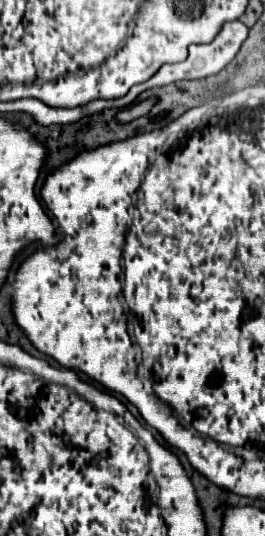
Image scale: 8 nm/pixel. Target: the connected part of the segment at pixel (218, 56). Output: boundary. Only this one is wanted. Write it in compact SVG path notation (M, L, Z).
M239 20L227 22L227 24L223 26L223 30L215 36L213 42L209 42L209 44L199 44L199 46L197 46L197 44L191 44L187 60L177 62L177 64L165 64L163 68L159 68L159 72L157 72L155 76L151 76L151 80L147 80L147 82L143 82L143 84L137 84L135 88L131 88L131 92L129 92L127 96L115 100L115 108L127 108L127 106L131 106L131 104L135 102L135 98L137 98L141 92L149 90L149 88L165 86L165 84L171 84L171 82L177 82L177 80L197 80L197 78L207 78L207 76L211 76L211 74L217 74L219 70L223 70L223 68L235 58L235 54L239 52L243 40L247 38L247 32L249 32L249 28L247 28L243 22L239 22Z

